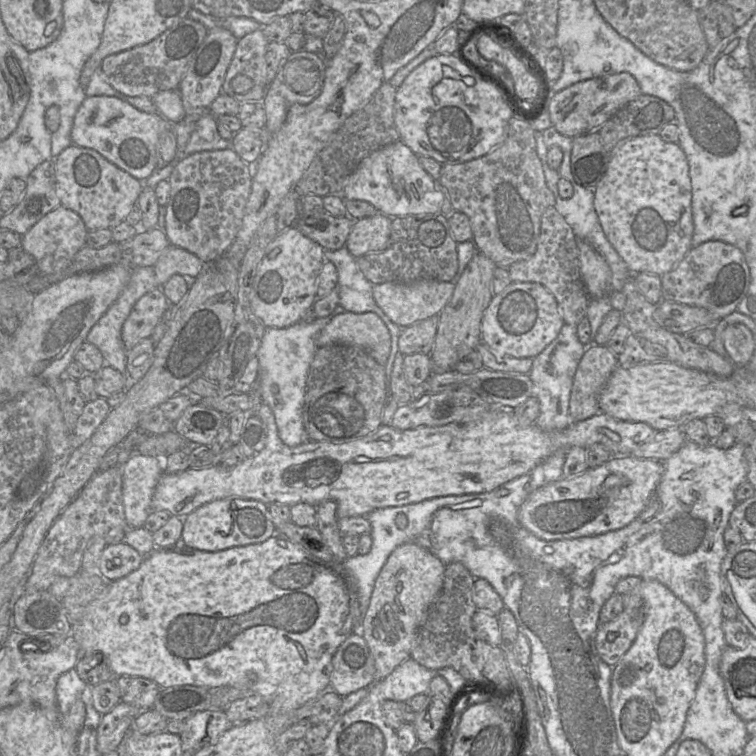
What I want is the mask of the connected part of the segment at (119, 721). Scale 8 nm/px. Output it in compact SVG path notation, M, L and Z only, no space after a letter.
M120 701L102 716L97 729L97 749L101 755L118 750L139 712L137 707Z

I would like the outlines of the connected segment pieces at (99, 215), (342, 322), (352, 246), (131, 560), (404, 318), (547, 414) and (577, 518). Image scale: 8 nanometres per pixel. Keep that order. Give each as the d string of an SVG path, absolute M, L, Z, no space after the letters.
M74 144L54 159L56 194L60 205L76 212L88 231L112 229L137 206L143 182L118 168L97 151Z
M345 311L335 316L316 338L318 348L331 344L361 347L385 366L391 352L391 335L377 314Z
M376 213L373 216L355 220L345 247L355 258L385 250L390 245L393 218Z
M123 542L106 545L98 563L98 571L107 579L115 581L136 571L143 556Z
M420 279L409 283L385 282L373 287L373 297L383 312L398 326L405 328L416 322L439 315L450 301L455 282Z
M564 324L557 338L533 358L528 375L533 384L532 397L538 399L540 406L540 414L534 423L540 429L559 431L570 425L569 402L574 375L586 348L578 339L577 326Z
M613 456L604 464L587 468L574 478L561 478L530 493L518 510L518 521L536 537L547 541L596 536L621 529L647 506L663 475L663 462L632 456Z

